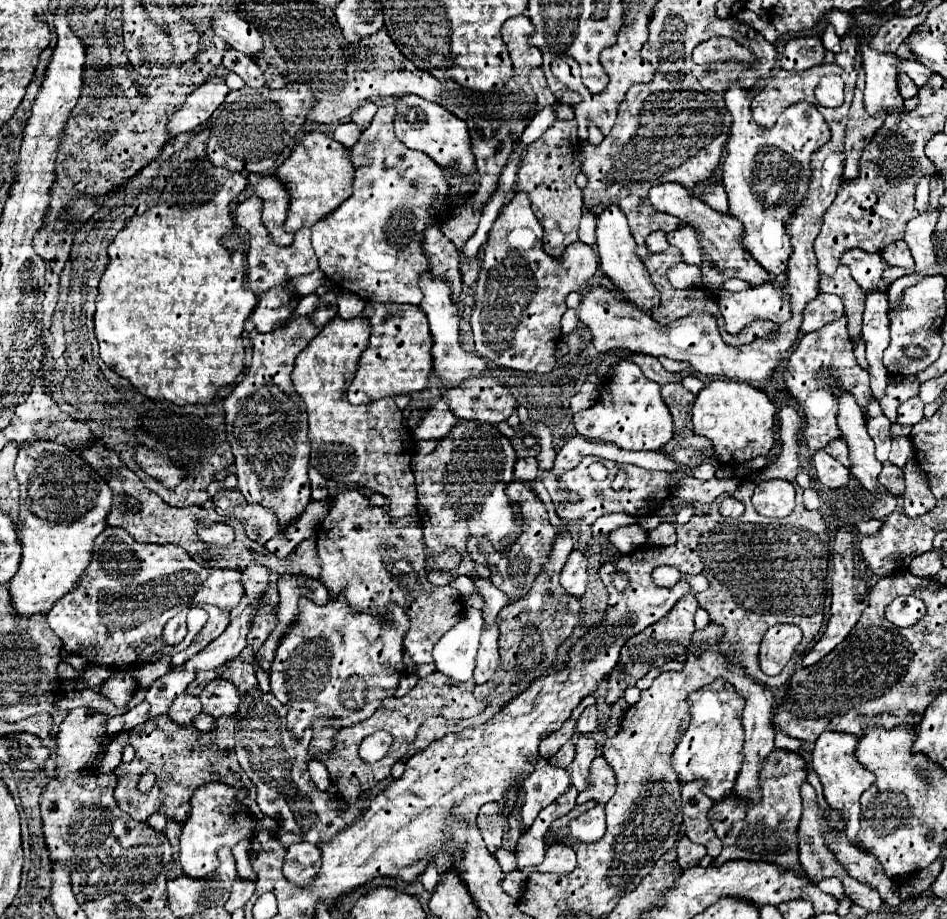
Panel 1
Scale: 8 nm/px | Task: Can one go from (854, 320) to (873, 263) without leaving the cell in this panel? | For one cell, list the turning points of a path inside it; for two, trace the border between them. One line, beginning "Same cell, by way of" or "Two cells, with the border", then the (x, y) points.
Two cells, with the border (840, 264), (846, 265), (849, 268), (852, 278), (858, 283), (858, 286), (860, 286), (860, 288), (862, 288), (862, 290), (865, 290), (867, 293)

